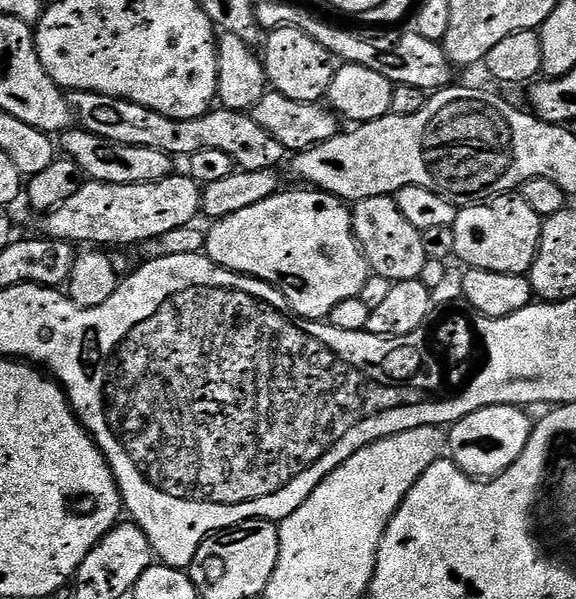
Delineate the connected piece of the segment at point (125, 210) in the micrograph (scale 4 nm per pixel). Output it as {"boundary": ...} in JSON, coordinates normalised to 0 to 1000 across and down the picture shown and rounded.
{"boundary":[[[300,290],[266,307],[168,307],[141,306],[135,324],[128,324],[108,344],[75,362],[78,396],[92,401],[116,401],[127,411],[181,411],[174,407],[231,407],[241,411],[252,401],[274,397],[311,381],[328,379],[333,367],[351,354],[351,314],[332,292]]]}

